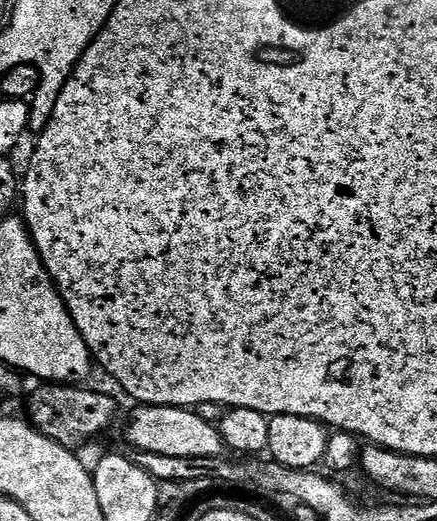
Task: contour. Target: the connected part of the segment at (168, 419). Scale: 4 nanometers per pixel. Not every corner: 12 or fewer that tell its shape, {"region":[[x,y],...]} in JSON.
{"region":[[189,407],[133,408],[126,439],[160,457],[219,457],[221,430]]}

